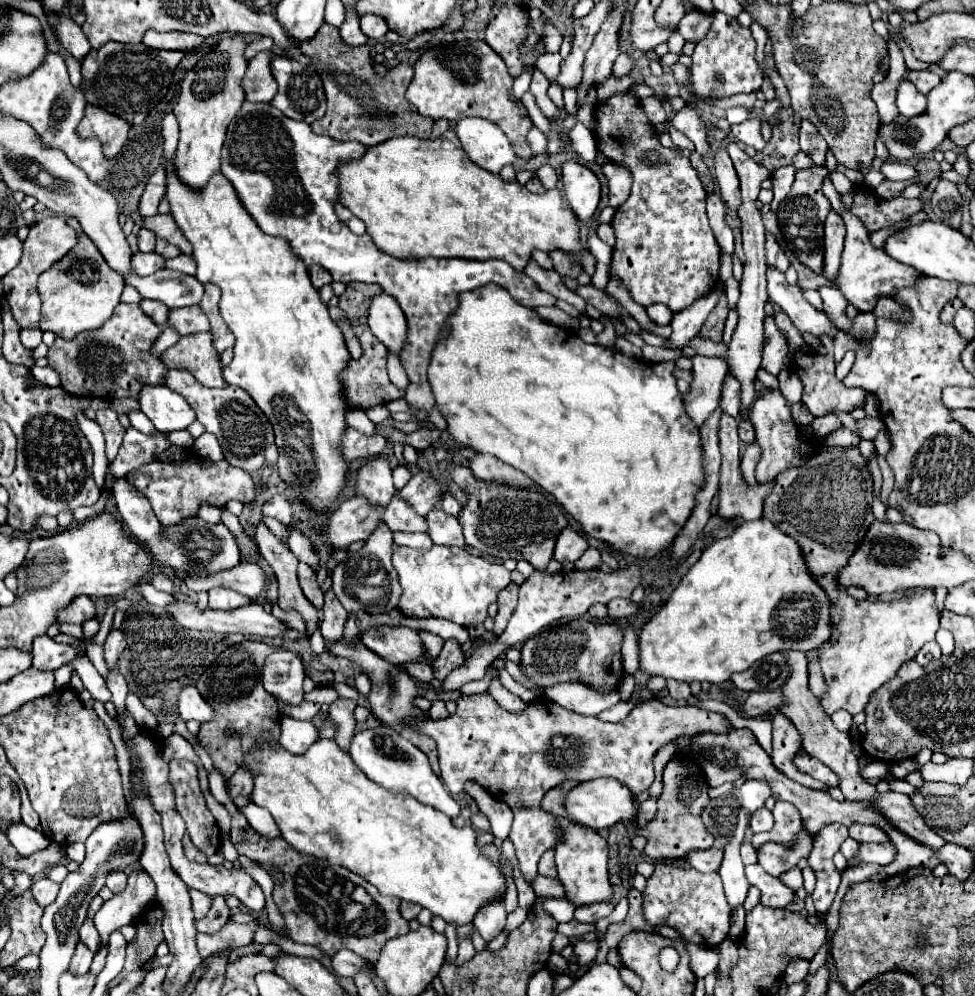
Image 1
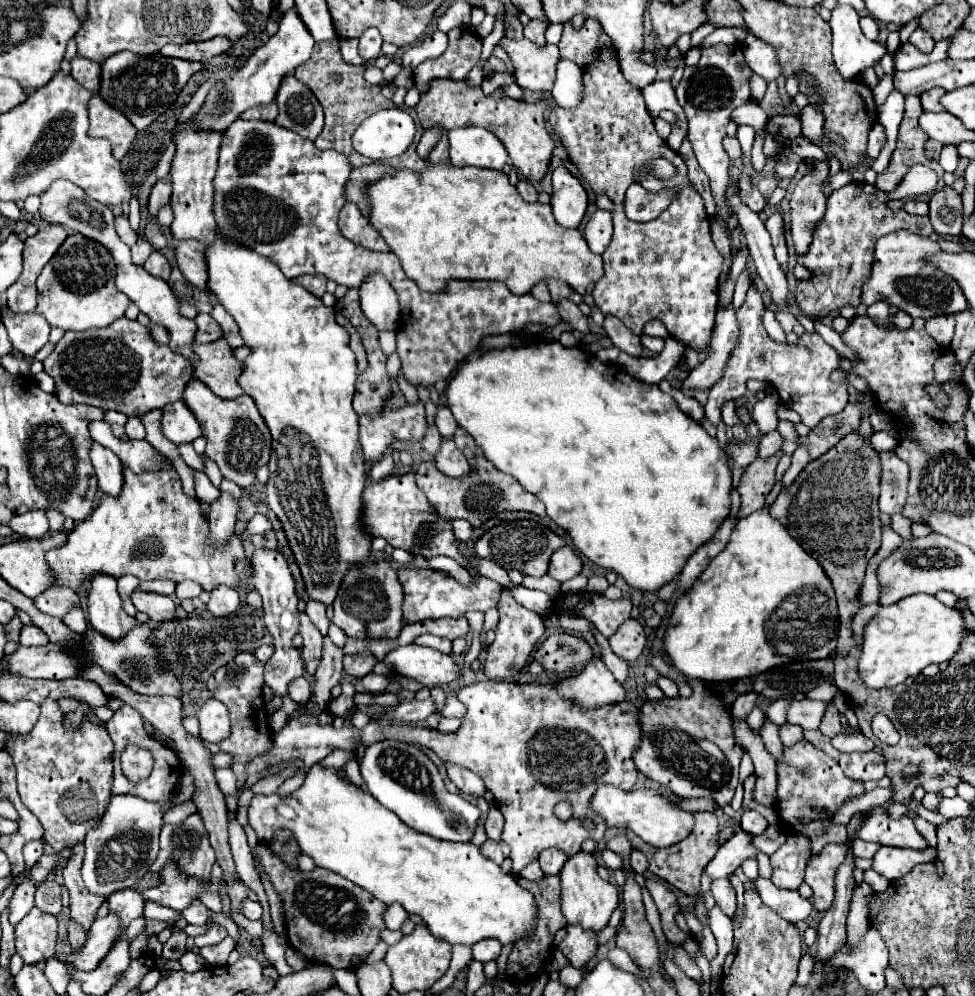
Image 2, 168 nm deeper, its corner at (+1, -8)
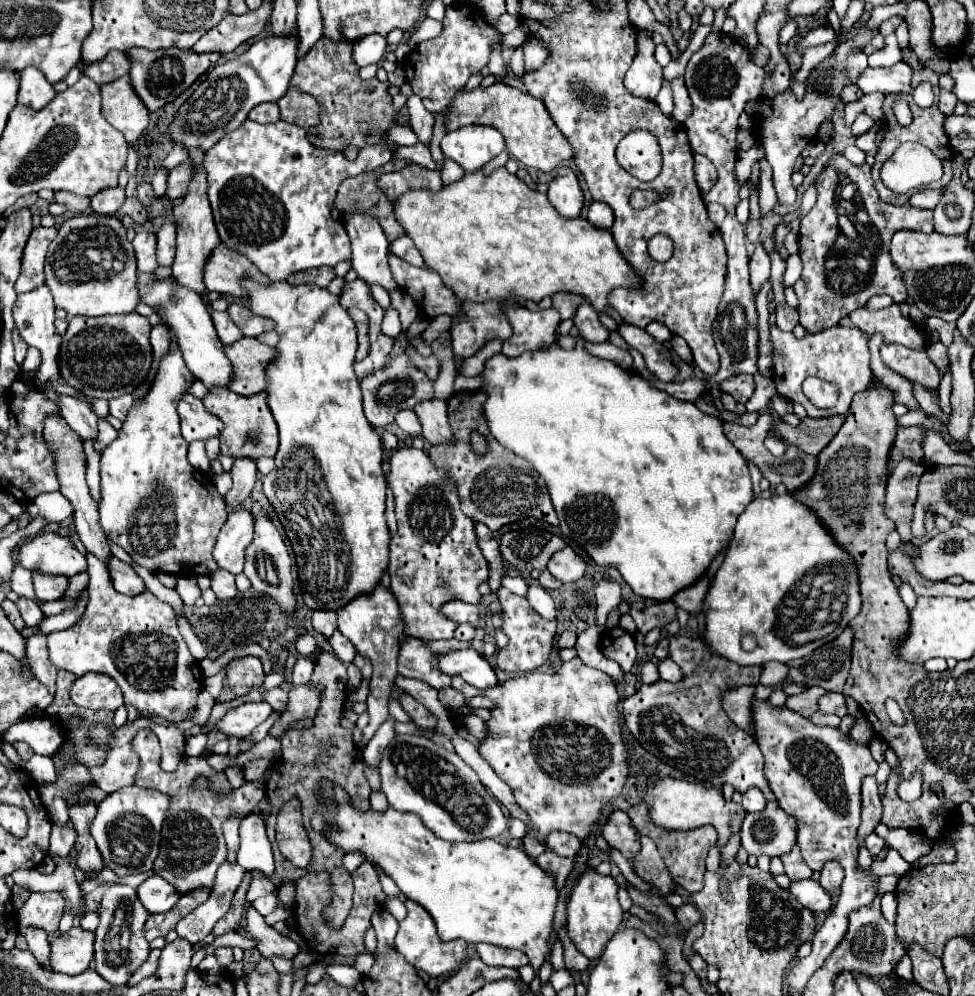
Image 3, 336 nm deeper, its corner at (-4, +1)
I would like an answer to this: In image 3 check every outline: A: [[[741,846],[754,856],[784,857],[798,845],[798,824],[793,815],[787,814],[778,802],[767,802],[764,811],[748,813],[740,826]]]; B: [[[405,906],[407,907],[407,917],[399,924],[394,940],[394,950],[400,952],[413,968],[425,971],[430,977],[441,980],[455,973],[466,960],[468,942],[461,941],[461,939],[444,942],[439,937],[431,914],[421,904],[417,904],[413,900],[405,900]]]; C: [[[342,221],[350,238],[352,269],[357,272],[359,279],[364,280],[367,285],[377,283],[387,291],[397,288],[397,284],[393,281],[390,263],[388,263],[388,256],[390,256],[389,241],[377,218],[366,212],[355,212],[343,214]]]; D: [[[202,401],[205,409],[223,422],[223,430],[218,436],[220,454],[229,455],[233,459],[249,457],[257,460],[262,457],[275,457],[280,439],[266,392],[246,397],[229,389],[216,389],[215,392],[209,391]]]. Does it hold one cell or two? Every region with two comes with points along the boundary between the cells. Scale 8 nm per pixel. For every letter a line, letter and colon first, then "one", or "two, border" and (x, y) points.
A: one
B: one
C: one
D: one

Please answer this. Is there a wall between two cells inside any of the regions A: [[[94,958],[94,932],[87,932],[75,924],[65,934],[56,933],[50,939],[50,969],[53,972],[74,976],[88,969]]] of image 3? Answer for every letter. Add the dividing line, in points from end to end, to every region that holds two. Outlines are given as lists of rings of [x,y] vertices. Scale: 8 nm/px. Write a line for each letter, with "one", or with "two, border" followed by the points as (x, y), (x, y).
A: one

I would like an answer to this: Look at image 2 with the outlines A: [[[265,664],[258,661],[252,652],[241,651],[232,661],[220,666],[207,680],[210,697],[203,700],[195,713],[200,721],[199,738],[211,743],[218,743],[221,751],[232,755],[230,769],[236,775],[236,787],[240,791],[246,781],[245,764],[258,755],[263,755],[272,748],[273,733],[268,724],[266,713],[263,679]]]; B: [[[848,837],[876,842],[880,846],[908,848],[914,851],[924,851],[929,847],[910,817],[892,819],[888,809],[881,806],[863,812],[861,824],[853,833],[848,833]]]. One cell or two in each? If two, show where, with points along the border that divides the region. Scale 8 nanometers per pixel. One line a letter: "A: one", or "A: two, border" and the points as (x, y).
A: two, border (210, 697), (219, 700), (227, 709), (230, 723), (228, 733), (218, 743)
B: one

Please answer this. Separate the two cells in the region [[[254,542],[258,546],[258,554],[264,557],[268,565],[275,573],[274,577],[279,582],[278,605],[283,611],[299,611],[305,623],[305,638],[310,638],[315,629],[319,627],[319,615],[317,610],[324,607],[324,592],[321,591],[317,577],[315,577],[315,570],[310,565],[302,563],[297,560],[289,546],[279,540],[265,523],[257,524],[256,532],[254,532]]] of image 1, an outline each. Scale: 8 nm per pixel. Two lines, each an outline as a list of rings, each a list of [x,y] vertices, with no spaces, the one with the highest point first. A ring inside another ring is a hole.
[[[265,523],[257,524],[256,532],[254,532],[254,542],[256,546],[258,546],[258,554],[264,557],[265,561],[267,561],[268,565],[271,566],[271,569],[275,573],[274,577],[279,582],[279,594],[278,594],[278,605],[283,609],[283,611],[299,611],[303,621],[305,623],[305,634],[303,635],[305,638],[310,638],[313,633],[315,633],[315,629],[319,627],[319,615],[317,610],[313,604],[309,601],[309,599],[305,598],[305,594],[303,590],[301,590],[301,586],[298,581],[298,563],[300,561],[297,560],[297,557],[293,555],[293,552],[289,549],[289,546],[279,540],[271,531],[269,531],[268,527],[266,527]]]
[[[298,563],[298,581],[305,598],[309,599],[316,609],[321,609],[324,607],[324,592],[321,591],[315,574],[314,568],[311,568],[310,565]]]

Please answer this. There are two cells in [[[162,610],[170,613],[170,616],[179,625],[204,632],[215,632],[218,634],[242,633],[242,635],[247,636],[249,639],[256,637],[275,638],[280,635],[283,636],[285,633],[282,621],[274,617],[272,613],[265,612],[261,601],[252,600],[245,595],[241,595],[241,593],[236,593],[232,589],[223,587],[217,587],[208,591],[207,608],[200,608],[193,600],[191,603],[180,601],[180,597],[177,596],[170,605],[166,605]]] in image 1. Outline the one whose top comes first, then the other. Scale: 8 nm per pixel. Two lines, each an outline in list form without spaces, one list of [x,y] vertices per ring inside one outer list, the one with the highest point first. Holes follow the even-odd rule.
[[[217,587],[208,591],[208,606],[210,609],[232,611],[245,606],[252,599],[232,589]]]
[[[177,596],[170,605],[166,605],[162,610],[170,613],[170,616],[179,625],[204,632],[215,632],[218,634],[242,633],[242,635],[247,636],[249,639],[256,637],[275,638],[280,635],[283,636],[285,633],[284,625],[281,623],[282,621],[274,617],[272,613],[265,612],[259,600],[251,600],[245,606],[237,607],[236,610],[224,611],[210,609],[209,606],[207,608],[200,608],[195,604],[195,601],[192,600],[191,603],[185,603],[185,601],[180,601],[180,597]]]

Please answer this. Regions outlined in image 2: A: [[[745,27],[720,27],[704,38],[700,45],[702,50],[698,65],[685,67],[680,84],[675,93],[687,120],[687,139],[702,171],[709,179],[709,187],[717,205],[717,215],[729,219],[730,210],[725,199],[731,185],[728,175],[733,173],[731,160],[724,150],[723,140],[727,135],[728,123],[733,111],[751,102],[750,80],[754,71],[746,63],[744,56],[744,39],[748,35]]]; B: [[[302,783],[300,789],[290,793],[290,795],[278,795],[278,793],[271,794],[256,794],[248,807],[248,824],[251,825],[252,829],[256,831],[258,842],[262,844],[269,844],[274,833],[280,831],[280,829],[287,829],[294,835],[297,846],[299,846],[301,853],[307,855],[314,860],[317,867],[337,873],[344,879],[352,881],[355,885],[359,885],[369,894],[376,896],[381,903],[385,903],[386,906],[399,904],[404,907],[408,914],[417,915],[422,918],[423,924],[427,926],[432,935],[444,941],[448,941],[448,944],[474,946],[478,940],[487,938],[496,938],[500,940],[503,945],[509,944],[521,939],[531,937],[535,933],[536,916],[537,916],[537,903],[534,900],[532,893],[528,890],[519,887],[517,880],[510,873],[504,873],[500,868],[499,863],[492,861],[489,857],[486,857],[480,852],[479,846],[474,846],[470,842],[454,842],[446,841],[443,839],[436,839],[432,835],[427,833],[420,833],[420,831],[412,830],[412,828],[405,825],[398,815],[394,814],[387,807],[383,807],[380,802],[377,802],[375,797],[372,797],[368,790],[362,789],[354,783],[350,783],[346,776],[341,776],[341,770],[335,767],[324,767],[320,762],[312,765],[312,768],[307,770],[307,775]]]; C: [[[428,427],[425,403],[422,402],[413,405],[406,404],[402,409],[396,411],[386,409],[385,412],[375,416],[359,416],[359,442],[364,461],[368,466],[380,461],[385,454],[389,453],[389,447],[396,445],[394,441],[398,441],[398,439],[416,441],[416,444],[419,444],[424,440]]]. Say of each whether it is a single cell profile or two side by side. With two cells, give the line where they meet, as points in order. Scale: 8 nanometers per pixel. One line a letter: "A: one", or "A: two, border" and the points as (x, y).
A: two, border (742, 44), (718, 42), (702, 50)
B: one
C: one

